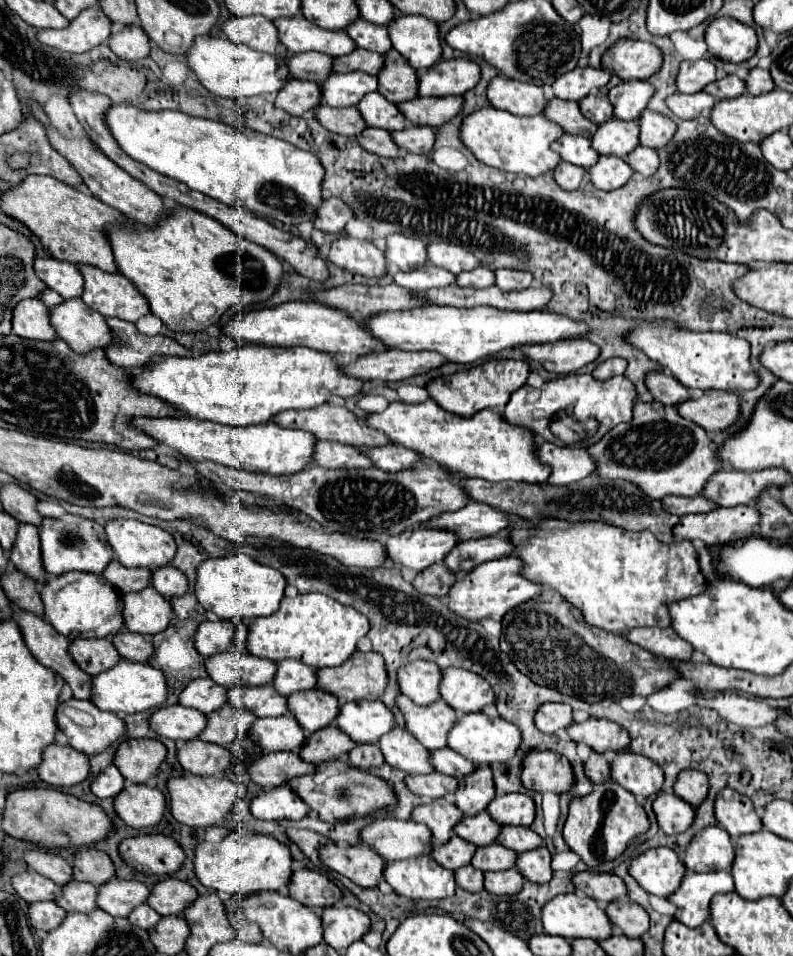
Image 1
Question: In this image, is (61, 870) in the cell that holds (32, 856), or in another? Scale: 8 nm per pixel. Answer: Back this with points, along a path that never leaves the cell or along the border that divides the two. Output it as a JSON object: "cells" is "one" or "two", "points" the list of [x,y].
{"cells":"one","points":[[45,866]]}

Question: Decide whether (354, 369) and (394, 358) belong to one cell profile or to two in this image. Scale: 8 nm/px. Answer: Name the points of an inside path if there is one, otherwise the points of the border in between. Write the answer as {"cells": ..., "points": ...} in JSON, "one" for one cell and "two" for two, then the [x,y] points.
{"cells":"one","points":[[372,361]]}

